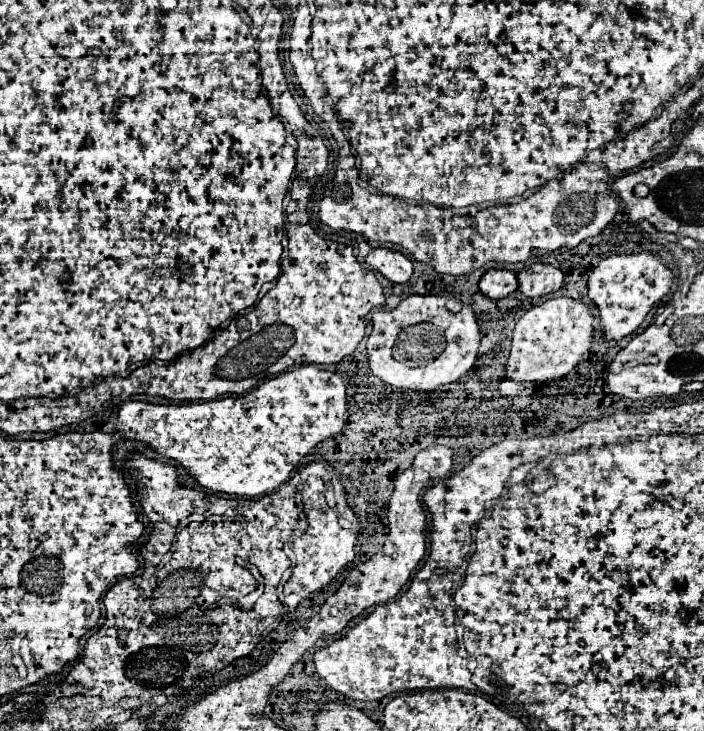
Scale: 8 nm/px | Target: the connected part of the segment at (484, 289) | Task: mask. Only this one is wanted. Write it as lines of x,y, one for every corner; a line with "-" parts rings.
492,268
480,278
478,288
484,296
488,296
492,300
500,300
500,298
506,298
508,294
512,294
518,288
518,280
516,280
514,272

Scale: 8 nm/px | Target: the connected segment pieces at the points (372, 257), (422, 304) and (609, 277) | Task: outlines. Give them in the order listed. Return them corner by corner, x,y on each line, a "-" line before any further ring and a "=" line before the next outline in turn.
374,248
368,254
366,264
394,284
404,284
412,276
412,262
404,254
392,252
388,248
=
408,296
394,310
378,310
372,318
372,334
368,336
366,350
374,376
392,386
394,390
436,390
442,384
456,382
476,362
480,346
480,330
470,306
460,314
452,314
444,306
444,296
=
650,252
616,254
604,258
588,276
588,298
596,304
604,340
622,340
640,328
650,308
666,296
672,284
672,272
662,258

